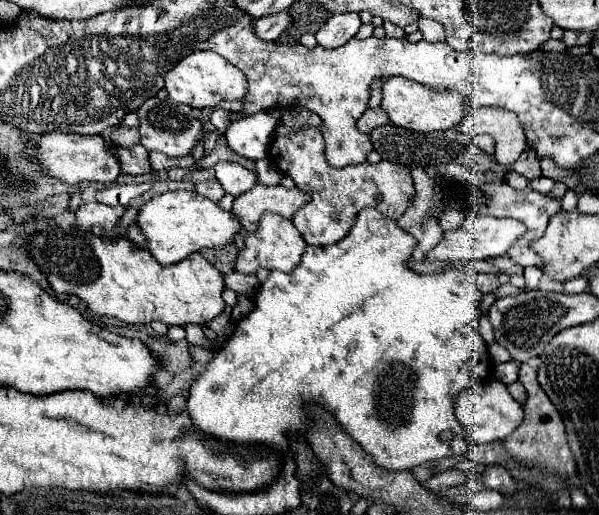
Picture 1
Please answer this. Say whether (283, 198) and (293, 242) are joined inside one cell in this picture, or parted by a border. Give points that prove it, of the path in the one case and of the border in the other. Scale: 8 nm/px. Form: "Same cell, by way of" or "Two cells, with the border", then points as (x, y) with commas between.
Two cells, with the border (244, 233), (253, 232), (254, 230), (257, 230), (257, 223), (265, 213), (276, 213), (281, 217), (285, 217), (285, 219), (291, 219)

